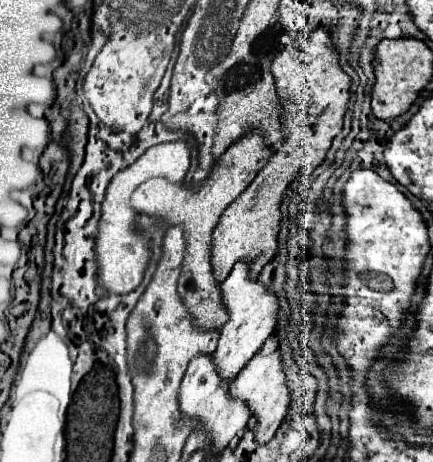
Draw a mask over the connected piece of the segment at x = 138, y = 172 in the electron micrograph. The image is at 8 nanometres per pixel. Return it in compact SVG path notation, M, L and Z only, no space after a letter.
M184 141L176 143L162 143L150 147L144 155L140 155L132 165L118 171L112 181L106 187L104 201L102 201L102 217L98 221L96 237L94 237L94 255L96 255L96 283L100 289L100 295L124 295L134 291L146 271L146 265L150 261L150 249L144 241L144 237L134 227L136 211L130 207L130 195L134 189L154 177L164 177L168 181L182 181L186 171L190 167L190 155L188 145Z

